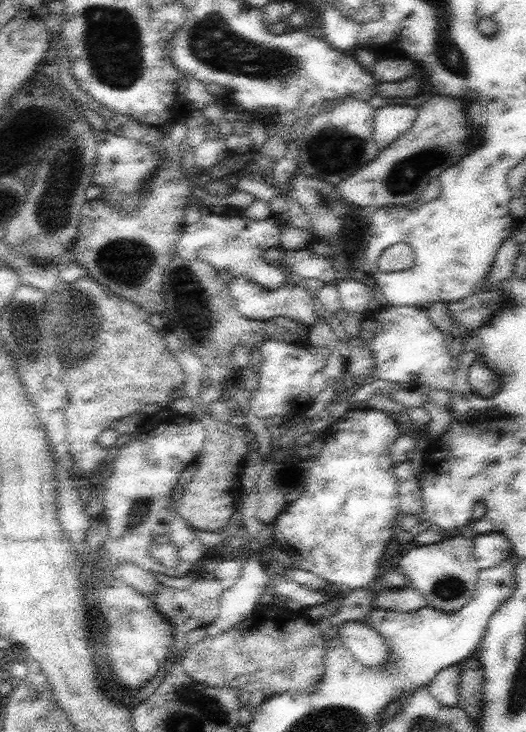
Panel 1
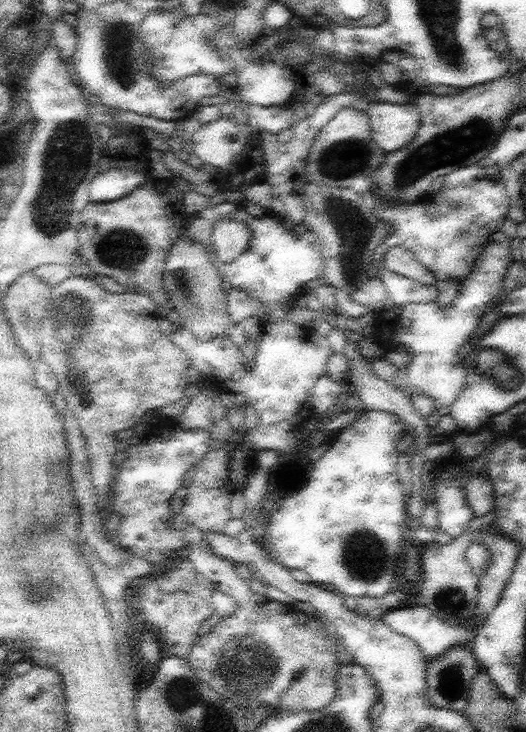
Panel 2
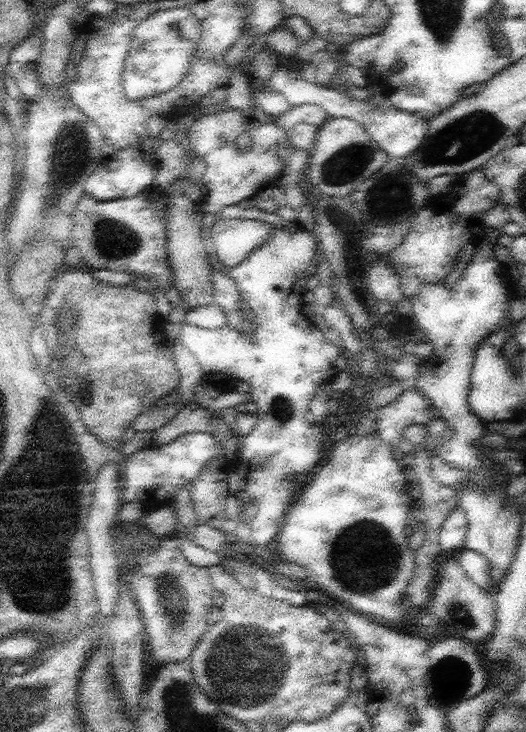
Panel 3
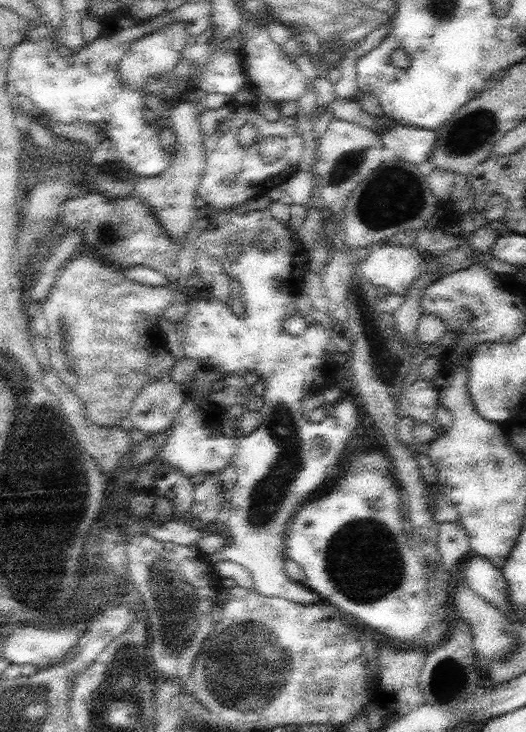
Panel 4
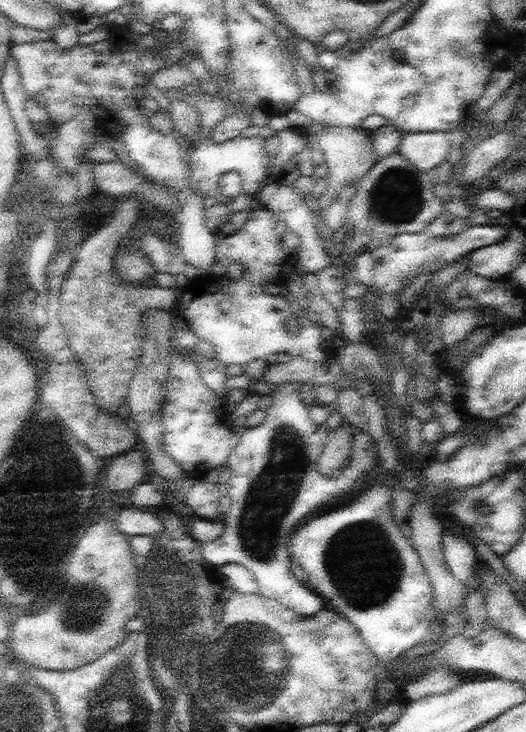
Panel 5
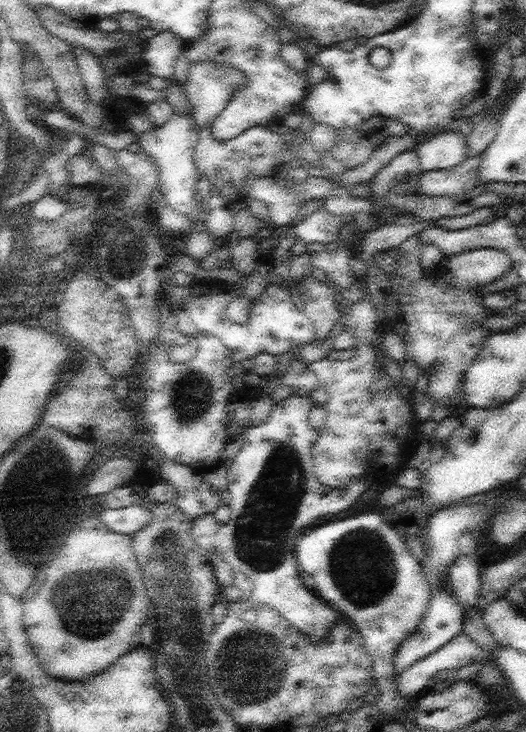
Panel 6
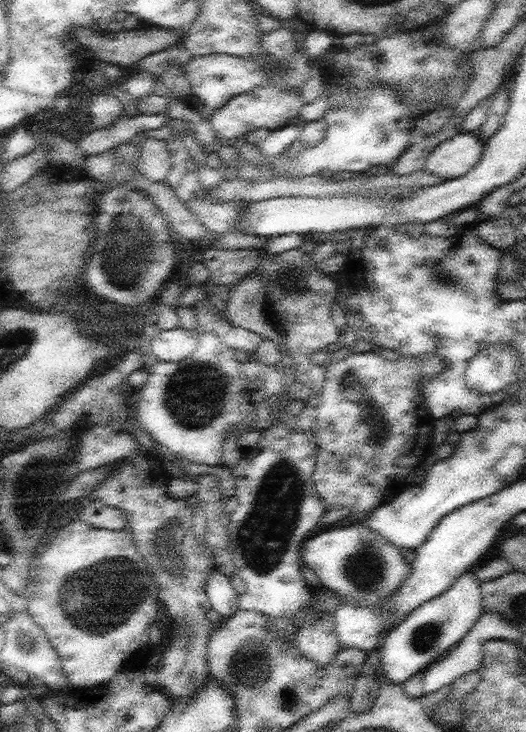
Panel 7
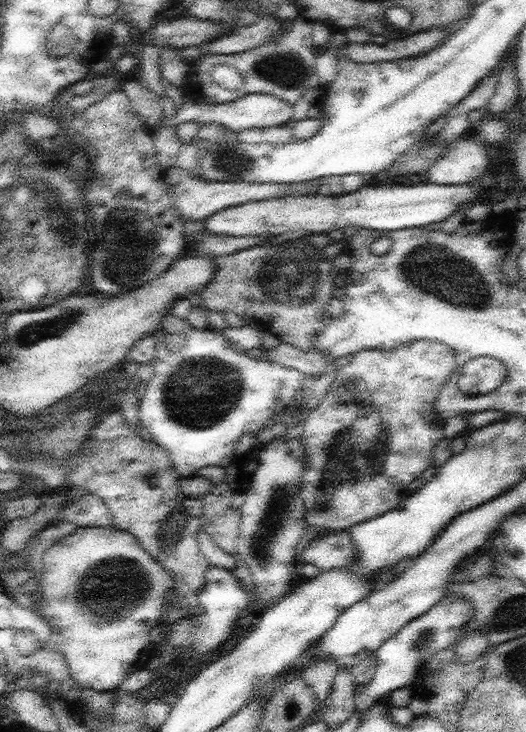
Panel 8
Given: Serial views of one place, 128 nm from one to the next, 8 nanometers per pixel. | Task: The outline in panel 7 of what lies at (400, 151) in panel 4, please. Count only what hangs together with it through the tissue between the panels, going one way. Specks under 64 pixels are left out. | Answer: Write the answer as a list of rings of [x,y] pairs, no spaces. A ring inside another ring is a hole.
[[[476,132],[456,134],[430,152],[424,168],[446,181],[460,178],[480,162],[483,146]]]

